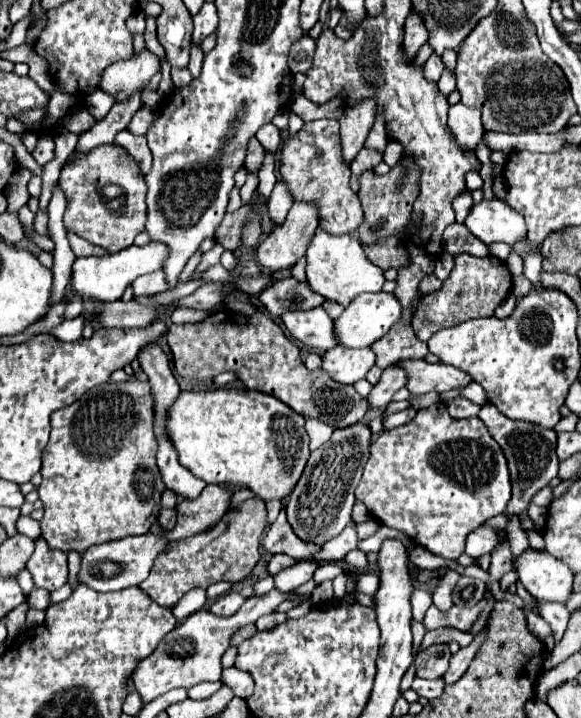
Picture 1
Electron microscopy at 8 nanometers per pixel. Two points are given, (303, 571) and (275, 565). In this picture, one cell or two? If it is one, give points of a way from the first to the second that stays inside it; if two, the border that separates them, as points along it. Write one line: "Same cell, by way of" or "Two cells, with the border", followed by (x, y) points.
Two cells, with the border (273, 576), (275, 573), (279, 573), (281, 569), (291, 567), (291, 565), (295, 565), (295, 563), (301, 560)

